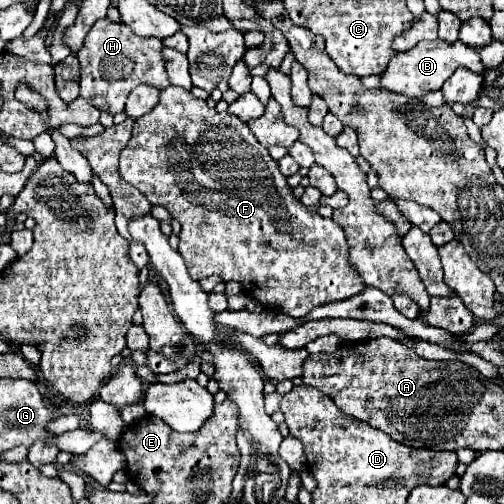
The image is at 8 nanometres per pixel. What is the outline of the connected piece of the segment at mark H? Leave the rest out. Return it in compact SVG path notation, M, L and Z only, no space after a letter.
M99 19L89 35L77 59L81 63L81 97L97 109L105 109L109 113L119 113L125 107L127 95L137 83L147 83L159 89L169 85L165 73L165 61L161 57L161 41L159 39L141 39L133 35L125 23L113 23L109 19Z

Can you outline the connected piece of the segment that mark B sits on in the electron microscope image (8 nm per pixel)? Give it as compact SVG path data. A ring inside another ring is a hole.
M441 39L421 41L409 51L395 53L395 57L389 61L387 69L381 75L381 87L387 91L395 91L395 93L403 93L403 95L421 99L425 93L429 93L433 89L441 89L443 83L449 79L449 75L453 75L453 71L461 65L469 67L471 71L483 71L479 53L473 51L473 47L463 45L461 41L455 41L455 43L447 43Z

